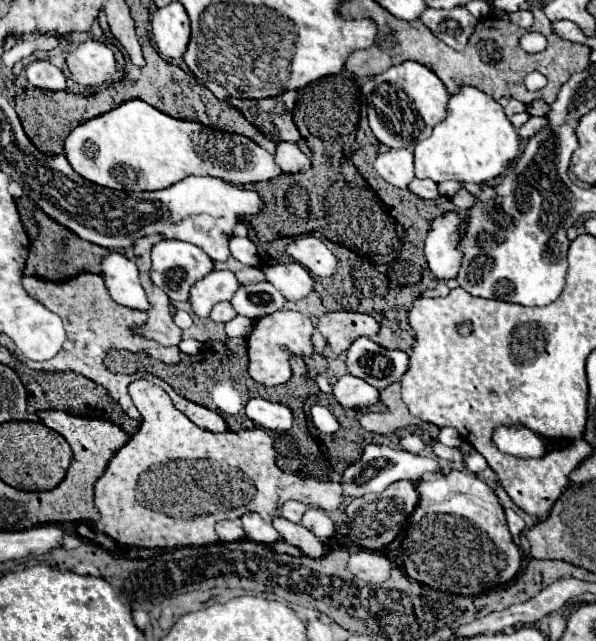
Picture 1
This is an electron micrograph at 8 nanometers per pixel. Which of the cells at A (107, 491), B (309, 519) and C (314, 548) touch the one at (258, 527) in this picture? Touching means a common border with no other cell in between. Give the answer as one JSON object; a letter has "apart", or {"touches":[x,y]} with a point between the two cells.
{"A":{"touches":[246,513]},"B":"apart","C":{"touches":[276,531]}}

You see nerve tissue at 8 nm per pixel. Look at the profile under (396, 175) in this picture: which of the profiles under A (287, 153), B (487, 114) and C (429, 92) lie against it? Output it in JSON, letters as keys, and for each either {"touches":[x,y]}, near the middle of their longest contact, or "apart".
{"A":"apart","B":{"touches":[413,162]},"C":{"touches":[401,147]}}

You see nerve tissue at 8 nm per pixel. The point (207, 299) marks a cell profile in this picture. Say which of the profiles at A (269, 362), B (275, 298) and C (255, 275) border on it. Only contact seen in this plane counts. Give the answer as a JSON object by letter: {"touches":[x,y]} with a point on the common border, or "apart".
{"A":"apart","B":{"touches":[234,292]},"C":{"touches":[237,279]}}

